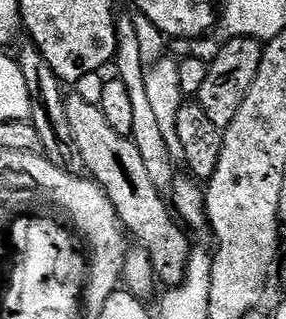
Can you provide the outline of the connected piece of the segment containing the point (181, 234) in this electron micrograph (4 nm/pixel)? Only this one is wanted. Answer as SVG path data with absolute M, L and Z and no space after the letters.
M69 94L66 95L65 105L67 126L71 126L71 134L75 134L75 146L79 146L79 158L83 158L85 172L93 183L106 192L124 229L145 249L153 267L154 277L160 283L162 280L166 289L181 284L187 270L191 247L188 236L190 233L179 223L166 197L165 200L161 197L164 196L162 189L157 188L155 182L151 182L147 162L143 162L143 154L139 154L139 146L135 146L130 137L118 134L107 123L100 104L92 104L76 94Z

